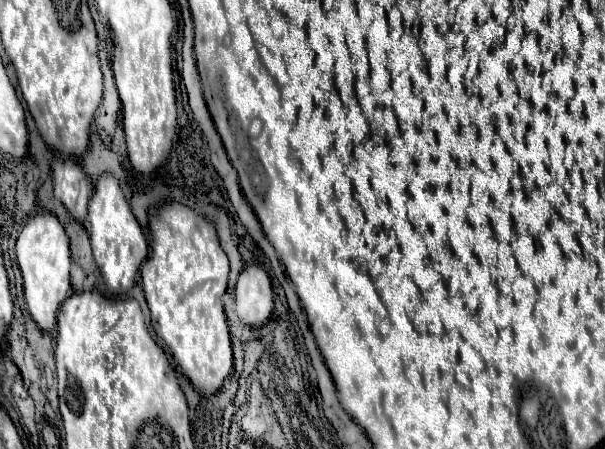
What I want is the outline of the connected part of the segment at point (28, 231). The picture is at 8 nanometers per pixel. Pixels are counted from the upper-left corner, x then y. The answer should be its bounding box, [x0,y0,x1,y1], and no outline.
[17,211,71,331]

